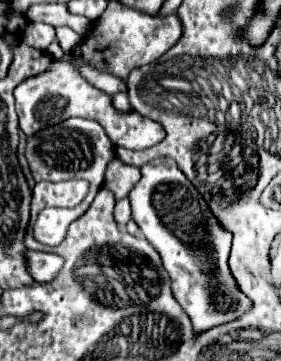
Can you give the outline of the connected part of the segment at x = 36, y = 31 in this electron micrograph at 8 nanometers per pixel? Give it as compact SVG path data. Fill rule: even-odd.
M28 24L24 30L24 42L32 48L46 50L56 40L56 32L48 24Z

